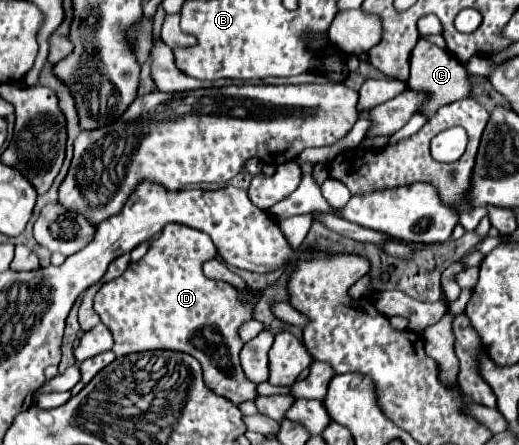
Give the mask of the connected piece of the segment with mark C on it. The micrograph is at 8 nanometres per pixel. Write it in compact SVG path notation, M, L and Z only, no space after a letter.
M420 38L416 48L412 50L412 62L410 62L410 78L408 78L408 87L414 91L424 91L430 94L430 98L424 106L422 112L428 116L434 116L436 110L444 104L468 98L470 94L470 82L468 82L468 74L462 68L462 64L448 52L440 50L436 44L432 44L430 40Z

